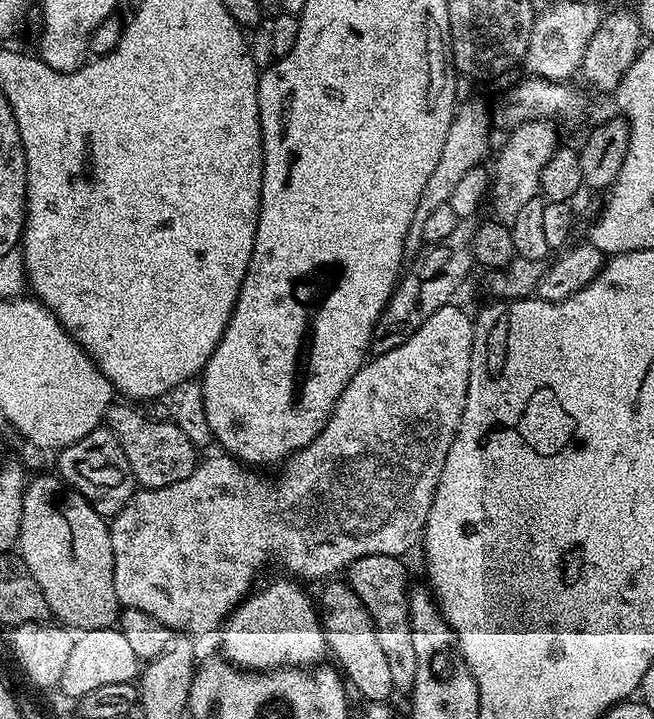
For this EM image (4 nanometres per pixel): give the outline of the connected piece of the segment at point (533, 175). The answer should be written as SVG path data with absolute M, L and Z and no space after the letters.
M547 119L531 120L526 124L517 124L515 128L507 133L508 141L500 148L500 153L496 156L496 169L491 169L492 187L490 189L490 206L492 204L491 214L501 224L510 226L514 222L514 218L518 214L518 210L522 210L522 206L526 206L526 202L537 199L540 191L540 179L542 178L542 166L546 166L546 162L550 162L550 158L556 152L558 141L556 141L556 132L551 128Z

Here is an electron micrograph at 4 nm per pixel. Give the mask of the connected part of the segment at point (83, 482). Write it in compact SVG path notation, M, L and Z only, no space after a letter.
M107 426L95 428L86 438L74 442L70 446L59 449L55 471L68 487L85 496L105 518L115 518L126 506L138 485L132 476L130 462L126 462L126 454L114 438Z

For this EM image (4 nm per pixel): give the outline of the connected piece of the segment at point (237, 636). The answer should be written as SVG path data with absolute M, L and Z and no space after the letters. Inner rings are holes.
M284 579L288 580L272 580L265 588L257 587L224 621L219 633L220 648L228 663L245 670L266 672L273 668L316 666L324 655L329 655L326 638L317 634L321 627L313 597L311 600L295 579ZM315 632L316 636L312 636Z

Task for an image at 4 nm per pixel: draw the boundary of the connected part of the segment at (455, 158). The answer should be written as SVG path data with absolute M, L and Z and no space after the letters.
M479 98L463 101L452 116L450 130L446 134L446 143L442 145L442 155L434 166L434 174L430 174L430 182L422 190L422 198L418 198L418 210L414 210L414 218L410 222L410 230L406 234L404 251L416 254L421 251L424 239L422 238L422 222L426 222L426 214L438 206L447 204L450 194L454 194L457 183L469 170L481 167L485 163L484 155L488 152L488 139L494 129L494 116Z

